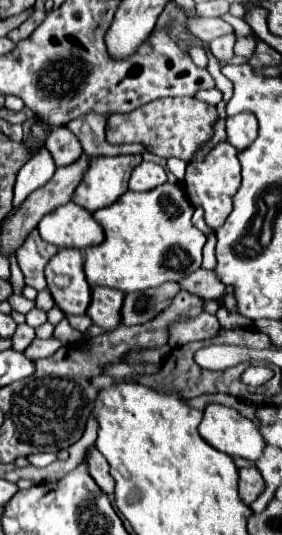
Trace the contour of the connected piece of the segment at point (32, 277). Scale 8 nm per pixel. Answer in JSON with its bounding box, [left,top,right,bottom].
[17,229,57,291]

